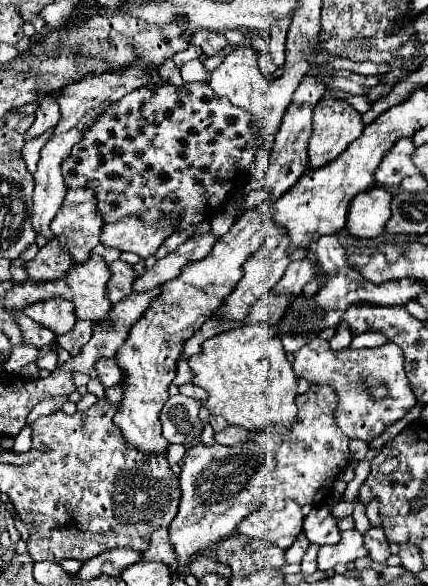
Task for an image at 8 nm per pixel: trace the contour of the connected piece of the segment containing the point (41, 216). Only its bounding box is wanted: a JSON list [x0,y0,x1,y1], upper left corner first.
[33,66,145,238]

